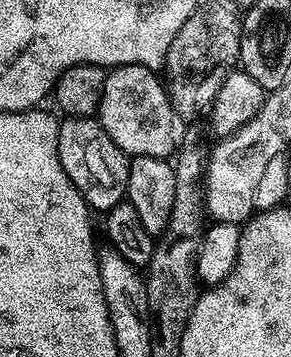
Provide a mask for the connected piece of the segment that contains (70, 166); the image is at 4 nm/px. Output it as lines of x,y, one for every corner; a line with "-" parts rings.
62,118
57,125
57,140
59,161
67,177
71,177
75,189
79,189
79,193
94,212
107,213
126,198
129,190
130,156
121,151
115,141
111,141
111,137
96,118

